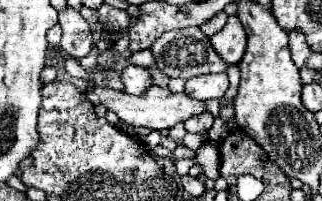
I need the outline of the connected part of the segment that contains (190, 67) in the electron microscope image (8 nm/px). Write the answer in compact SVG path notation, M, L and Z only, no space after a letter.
M182 28L182 30L164 32L152 44L152 52L158 62L158 68L164 70L172 78L192 78L192 76L200 76L200 74L224 72L228 66L228 64L224 64L224 60L220 60L220 54L212 48L208 36L204 36L198 28Z

